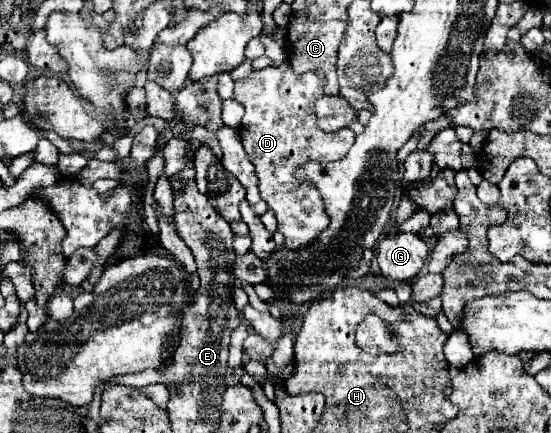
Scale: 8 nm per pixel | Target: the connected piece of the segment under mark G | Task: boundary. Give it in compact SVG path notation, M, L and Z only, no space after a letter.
M418 234L386 236L378 242L376 260L382 274L396 282L416 278L428 258L428 244Z

